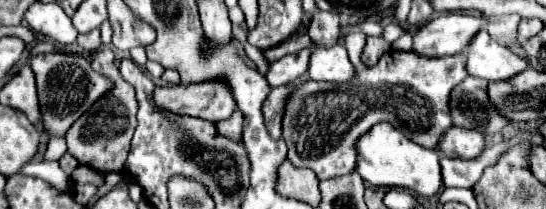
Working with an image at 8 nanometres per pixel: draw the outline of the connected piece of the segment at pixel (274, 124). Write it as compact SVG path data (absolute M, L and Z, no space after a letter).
M282 86L282 88L274 88L272 94L268 96L266 104L264 104L264 116L266 116L266 126L272 138L280 138L280 130L282 130L282 108L286 106L286 100L292 96L294 86Z

